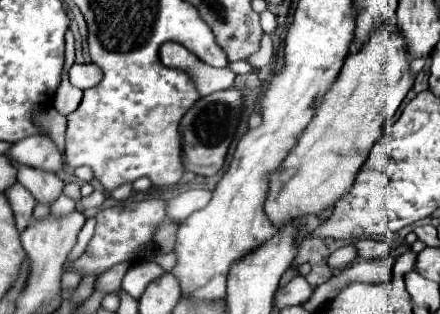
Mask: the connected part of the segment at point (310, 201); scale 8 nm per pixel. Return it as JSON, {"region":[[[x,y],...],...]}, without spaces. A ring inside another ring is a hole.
{"region":[[[397,19],[381,23],[369,33],[369,41],[361,51],[349,53],[341,67],[341,77],[329,87],[317,117],[309,121],[281,169],[269,177],[269,197],[265,197],[265,215],[277,227],[293,217],[319,215],[333,207],[339,197],[349,193],[353,181],[369,155],[373,143],[381,137],[381,127],[387,117],[393,117],[415,83],[415,73],[409,67],[405,41],[397,33]]]}

